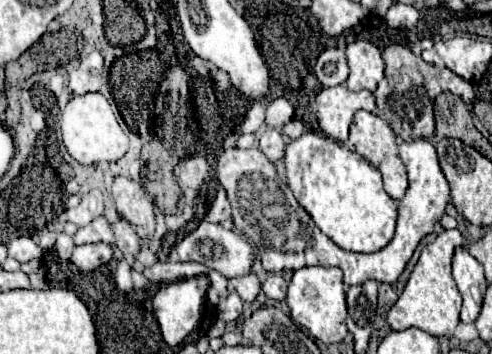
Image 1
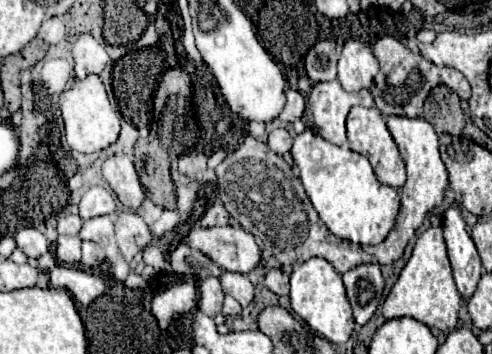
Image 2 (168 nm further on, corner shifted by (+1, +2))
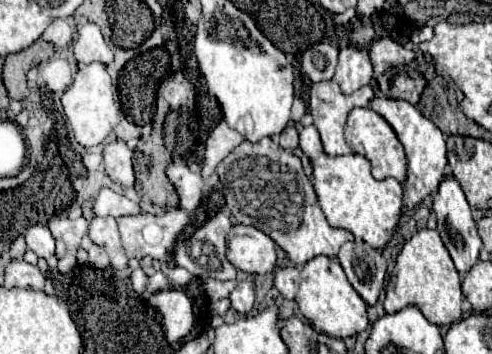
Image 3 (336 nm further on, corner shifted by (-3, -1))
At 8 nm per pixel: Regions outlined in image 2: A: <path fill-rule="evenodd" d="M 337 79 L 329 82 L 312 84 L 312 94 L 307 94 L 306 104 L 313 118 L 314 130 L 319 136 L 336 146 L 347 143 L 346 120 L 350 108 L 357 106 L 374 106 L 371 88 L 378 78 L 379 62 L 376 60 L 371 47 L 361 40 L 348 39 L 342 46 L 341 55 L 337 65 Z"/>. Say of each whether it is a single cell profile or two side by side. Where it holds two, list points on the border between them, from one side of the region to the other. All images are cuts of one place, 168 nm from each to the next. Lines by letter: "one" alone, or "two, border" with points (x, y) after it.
A: two, border (338, 78), (339, 83), (347, 91), (355, 92), (358, 89), (370, 89)

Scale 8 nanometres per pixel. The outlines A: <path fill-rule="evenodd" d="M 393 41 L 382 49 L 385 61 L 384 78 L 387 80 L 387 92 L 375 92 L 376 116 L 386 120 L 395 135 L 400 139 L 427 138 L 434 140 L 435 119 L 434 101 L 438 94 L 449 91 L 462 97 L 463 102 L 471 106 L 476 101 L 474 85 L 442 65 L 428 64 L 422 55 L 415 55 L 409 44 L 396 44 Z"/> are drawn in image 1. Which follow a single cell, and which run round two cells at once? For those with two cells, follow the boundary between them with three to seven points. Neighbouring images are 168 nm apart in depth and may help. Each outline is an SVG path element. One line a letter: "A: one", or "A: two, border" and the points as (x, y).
A: one

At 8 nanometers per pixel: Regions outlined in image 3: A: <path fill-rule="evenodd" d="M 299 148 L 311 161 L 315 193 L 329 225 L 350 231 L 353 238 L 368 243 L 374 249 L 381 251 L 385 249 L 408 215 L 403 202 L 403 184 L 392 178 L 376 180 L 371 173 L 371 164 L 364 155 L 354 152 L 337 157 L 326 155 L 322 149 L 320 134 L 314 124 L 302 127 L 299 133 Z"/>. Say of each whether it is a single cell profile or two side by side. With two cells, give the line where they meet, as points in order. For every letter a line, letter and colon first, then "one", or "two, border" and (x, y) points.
A: one

